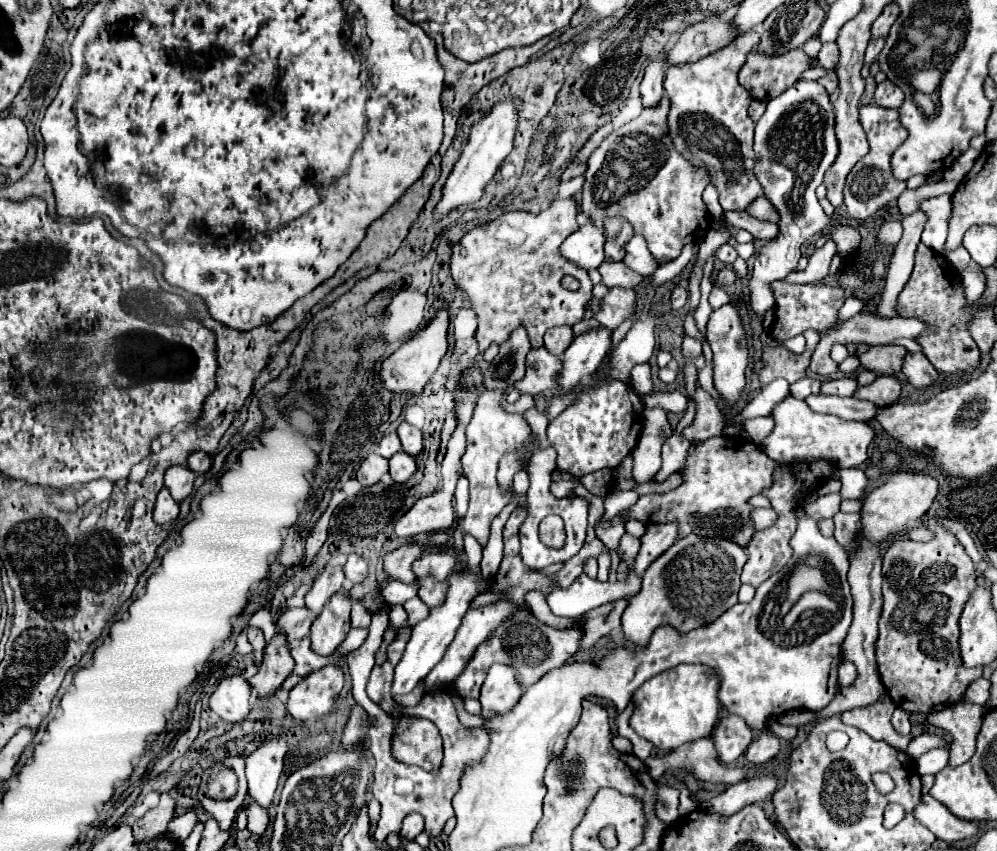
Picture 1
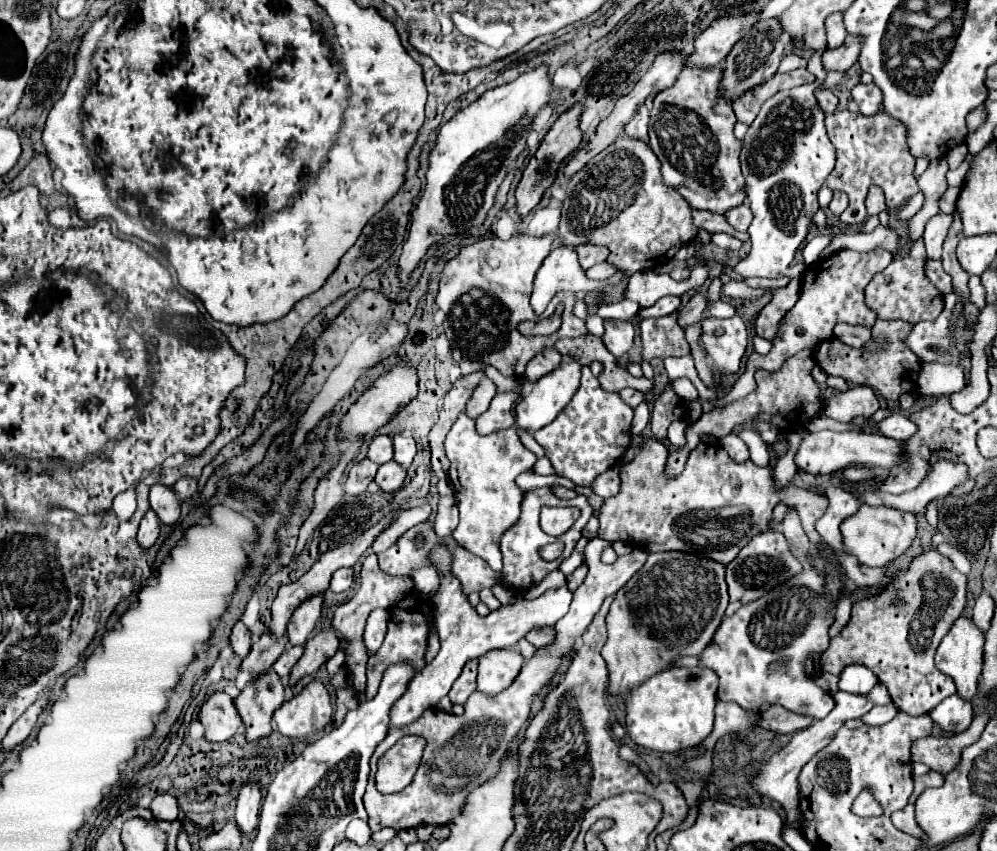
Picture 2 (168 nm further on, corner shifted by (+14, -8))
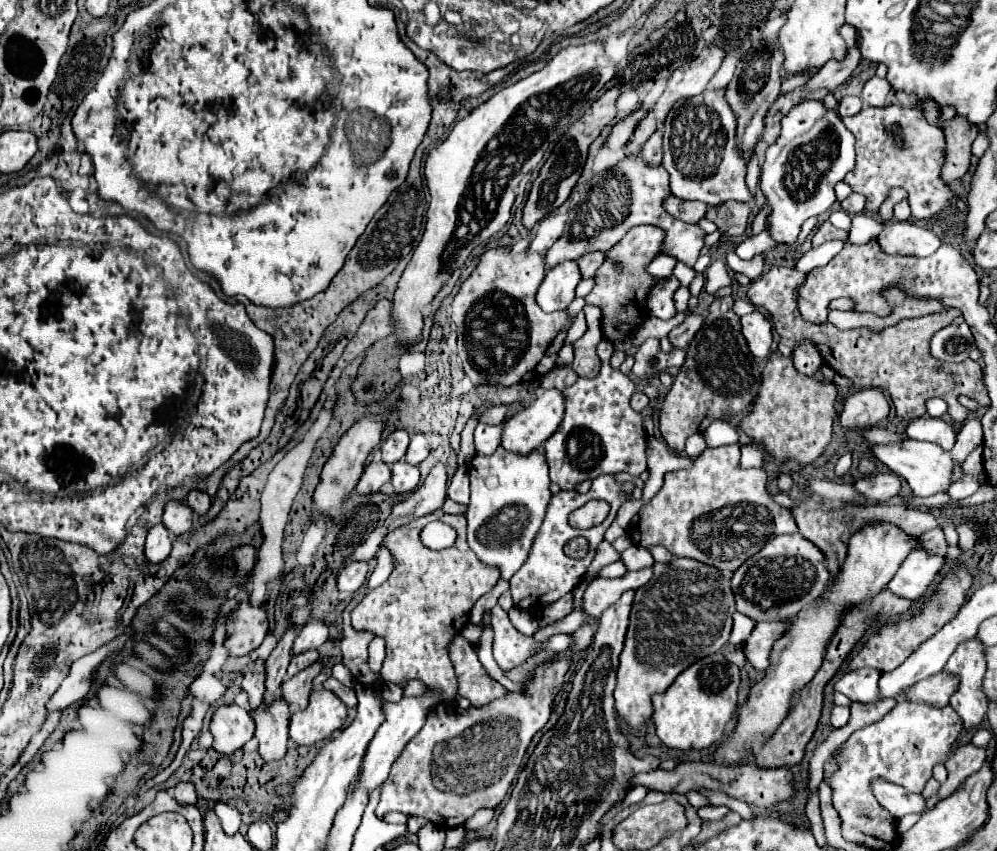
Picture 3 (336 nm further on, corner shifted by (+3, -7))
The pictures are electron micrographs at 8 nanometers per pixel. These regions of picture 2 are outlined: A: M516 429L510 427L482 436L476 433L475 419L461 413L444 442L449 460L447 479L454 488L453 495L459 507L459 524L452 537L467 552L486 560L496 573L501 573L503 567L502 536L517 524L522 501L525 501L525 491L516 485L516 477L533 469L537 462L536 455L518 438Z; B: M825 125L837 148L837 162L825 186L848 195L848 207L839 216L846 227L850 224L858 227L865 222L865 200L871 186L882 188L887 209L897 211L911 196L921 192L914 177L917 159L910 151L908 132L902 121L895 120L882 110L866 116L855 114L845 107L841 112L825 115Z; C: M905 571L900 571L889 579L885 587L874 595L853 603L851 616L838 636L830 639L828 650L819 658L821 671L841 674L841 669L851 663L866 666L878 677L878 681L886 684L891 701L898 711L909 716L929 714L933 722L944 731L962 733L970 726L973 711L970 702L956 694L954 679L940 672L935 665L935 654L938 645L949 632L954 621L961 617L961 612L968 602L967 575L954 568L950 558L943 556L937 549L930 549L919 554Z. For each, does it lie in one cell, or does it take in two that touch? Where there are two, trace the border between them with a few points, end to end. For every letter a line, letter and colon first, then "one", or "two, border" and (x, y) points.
A: one
B: one
C: two, border (955, 694), (948, 695), (942, 699), (928, 713)

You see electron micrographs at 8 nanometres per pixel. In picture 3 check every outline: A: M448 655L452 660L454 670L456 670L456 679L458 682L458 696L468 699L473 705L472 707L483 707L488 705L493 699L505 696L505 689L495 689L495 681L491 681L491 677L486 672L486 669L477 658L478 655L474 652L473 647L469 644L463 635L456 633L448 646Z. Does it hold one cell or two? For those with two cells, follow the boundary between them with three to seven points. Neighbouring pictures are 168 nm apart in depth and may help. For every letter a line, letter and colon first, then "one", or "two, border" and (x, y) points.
A: one

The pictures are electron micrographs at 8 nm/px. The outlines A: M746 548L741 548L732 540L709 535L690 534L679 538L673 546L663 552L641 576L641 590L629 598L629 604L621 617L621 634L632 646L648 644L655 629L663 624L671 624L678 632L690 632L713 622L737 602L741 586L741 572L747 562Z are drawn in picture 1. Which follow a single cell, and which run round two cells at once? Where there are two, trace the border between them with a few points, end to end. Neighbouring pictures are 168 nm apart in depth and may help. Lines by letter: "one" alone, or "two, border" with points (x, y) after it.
A: one

